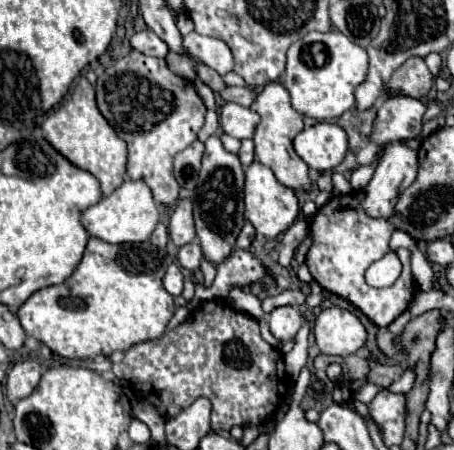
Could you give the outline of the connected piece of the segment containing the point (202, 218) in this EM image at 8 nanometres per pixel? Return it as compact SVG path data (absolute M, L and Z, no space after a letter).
M213 134L205 142L205 154L203 164L199 172L199 184L195 188L195 226L197 226L197 238L203 250L205 260L219 266L223 258L229 258L235 250L235 240L239 236L239 230L245 224L245 204L243 204L243 166L239 158L231 152L227 152L221 144L221 138Z

